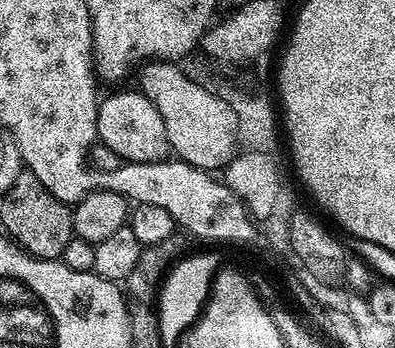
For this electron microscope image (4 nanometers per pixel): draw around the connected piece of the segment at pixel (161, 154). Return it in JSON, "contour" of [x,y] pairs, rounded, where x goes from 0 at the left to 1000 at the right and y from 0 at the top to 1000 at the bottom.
{"contour":[[[357,261],[339,267],[289,267],[281,279],[261,276],[248,293],[248,394],[311,466],[344,474],[382,474],[397,463],[418,463],[435,431],[425,411],[425,376],[415,376],[415,342],[405,342],[405,319]]]}

